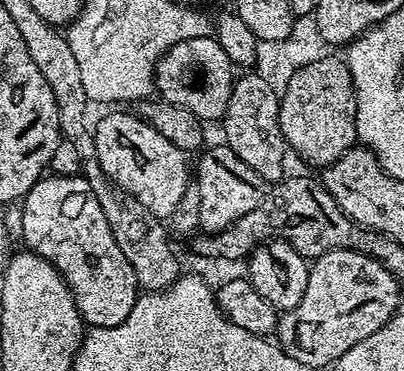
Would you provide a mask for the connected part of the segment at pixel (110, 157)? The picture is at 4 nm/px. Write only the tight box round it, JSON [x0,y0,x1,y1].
[94,109,189,220]

